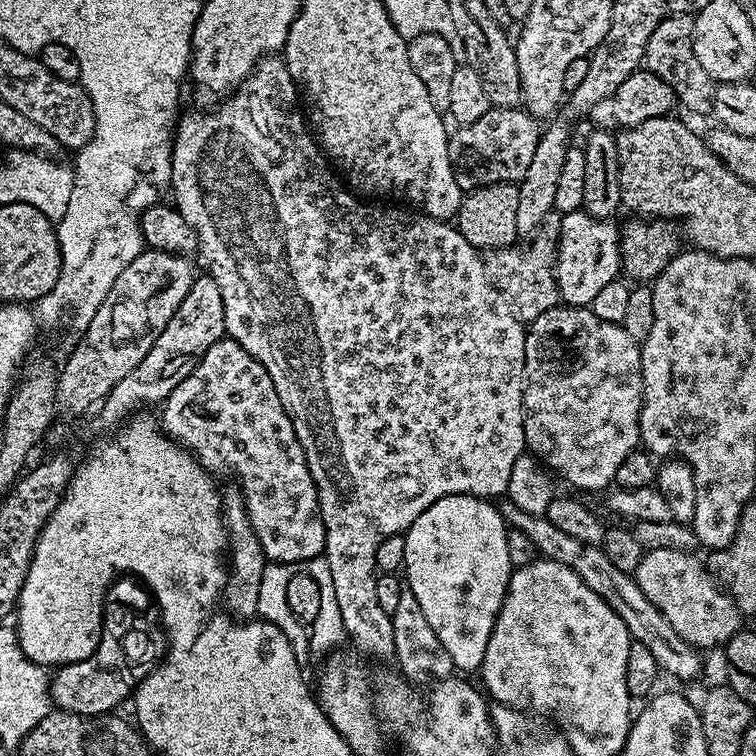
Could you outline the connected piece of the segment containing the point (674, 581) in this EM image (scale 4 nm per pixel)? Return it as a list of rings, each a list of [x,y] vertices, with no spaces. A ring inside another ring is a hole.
[[[650,550],[645,552],[642,562],[638,562],[634,573],[636,585],[650,598],[650,602],[670,622],[674,634],[697,650],[716,648],[727,644],[734,634],[741,631],[742,613],[740,607],[727,591],[714,579],[699,560],[696,552],[682,550]]]

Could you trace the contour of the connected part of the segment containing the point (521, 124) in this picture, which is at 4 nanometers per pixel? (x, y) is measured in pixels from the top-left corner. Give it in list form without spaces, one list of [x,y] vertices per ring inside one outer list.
[[[523,107],[489,108],[478,122],[461,124],[448,137],[450,166],[458,186],[465,190],[491,184],[516,184],[526,174],[542,131],[537,117]]]

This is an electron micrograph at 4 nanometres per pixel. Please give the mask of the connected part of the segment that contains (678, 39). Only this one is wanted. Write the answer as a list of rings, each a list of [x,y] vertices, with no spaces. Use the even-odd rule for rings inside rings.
[[[668,14],[660,21],[658,30],[654,30],[654,34],[650,34],[650,42],[646,42],[644,47],[643,67],[647,71],[653,72],[658,78],[662,78],[666,82],[666,86],[670,86],[670,90],[674,90],[679,107],[685,108],[688,112],[693,112],[696,116],[708,116],[712,110],[712,99],[714,98],[714,90],[717,81],[710,78],[710,74],[706,74],[706,70],[702,70],[702,65],[698,63],[698,58],[694,54],[694,42],[692,35],[694,34],[694,19],[688,14]]]

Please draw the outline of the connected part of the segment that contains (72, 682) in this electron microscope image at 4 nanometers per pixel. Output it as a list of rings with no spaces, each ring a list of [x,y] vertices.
[[[114,596],[105,601],[100,642],[96,649],[100,651],[100,664],[62,664],[51,673],[49,694],[51,703],[57,709],[83,718],[107,715],[115,711],[118,704],[123,701],[125,703],[131,697],[137,685],[158,663],[157,657],[144,656],[143,618],[114,599]]]

